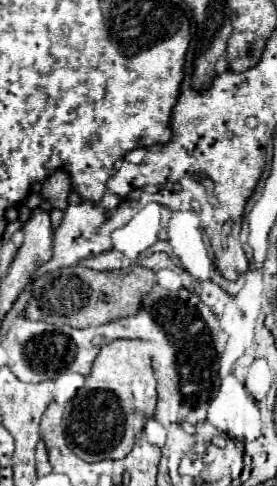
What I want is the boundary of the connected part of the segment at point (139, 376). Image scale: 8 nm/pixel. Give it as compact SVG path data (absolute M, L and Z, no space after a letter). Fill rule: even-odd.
M114 340L100 348L100 354L94 360L92 372L86 376L86 384L78 390L72 400L72 406L64 412L64 426L66 434L72 440L72 450L86 462L100 462L100 460L118 460L124 458L136 440L136 434L144 428L146 420L154 414L156 408L156 380L152 374L152 350L150 342L146 340Z

